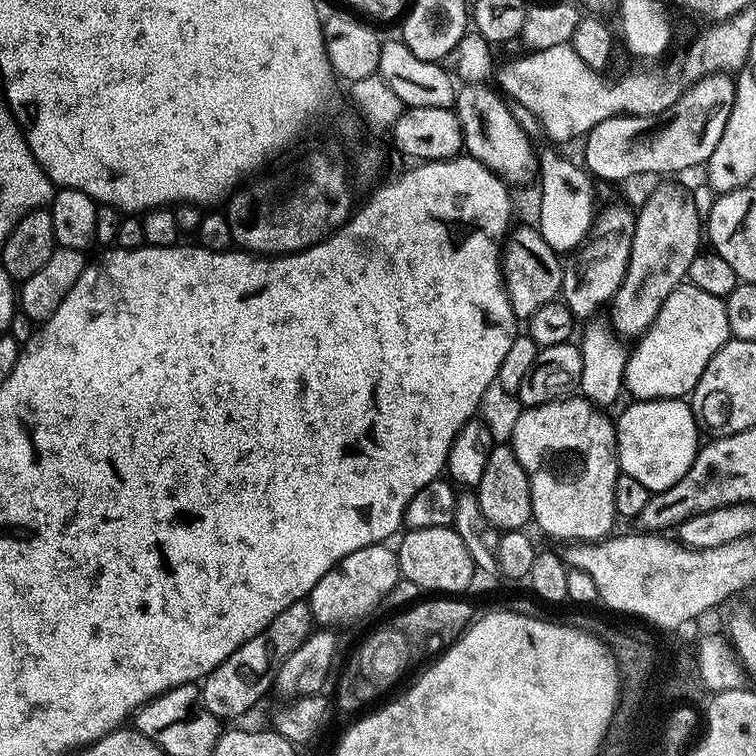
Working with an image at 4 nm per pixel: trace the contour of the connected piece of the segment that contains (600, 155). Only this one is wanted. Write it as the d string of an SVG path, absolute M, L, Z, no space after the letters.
M714 72L700 77L689 88L681 100L673 99L670 107L655 117L656 125L645 132L636 132L637 117L625 114L595 124L585 135L587 171L604 180L628 180L643 172L684 172L695 164L707 165L722 130L726 130L736 97L736 81L731 75Z

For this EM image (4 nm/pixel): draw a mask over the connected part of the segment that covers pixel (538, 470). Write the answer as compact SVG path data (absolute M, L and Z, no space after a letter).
M569 394L563 400L551 400L549 404L539 404L533 408L524 408L517 422L514 423L510 439L510 447L518 458L522 470L526 470L530 482L530 494L534 498L532 520L542 531L550 536L564 539L564 542L595 542L605 539L613 531L612 523L618 520L614 510L614 478L618 474L618 461L616 459L616 425L611 419L603 416L601 409L591 400L580 394Z

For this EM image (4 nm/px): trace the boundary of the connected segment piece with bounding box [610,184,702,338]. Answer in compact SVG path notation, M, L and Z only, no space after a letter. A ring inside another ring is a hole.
M660 184L644 200L644 205L636 212L636 229L630 246L630 262L620 283L620 288L610 301L612 307L612 320L610 324L617 333L623 337L639 338L654 322L658 310L662 310L662 302L678 287L685 283L690 268L697 252L702 248L702 222L694 206L691 191L680 184Z

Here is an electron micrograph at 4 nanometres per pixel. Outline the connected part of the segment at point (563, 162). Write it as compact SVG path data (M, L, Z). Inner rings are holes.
M559 151L542 152L538 158L540 212L536 226L543 240L558 254L569 253L586 236L594 219L591 177L583 168L569 162Z

